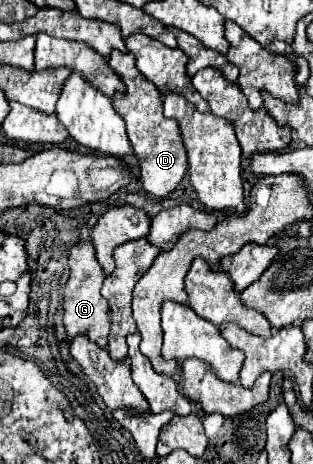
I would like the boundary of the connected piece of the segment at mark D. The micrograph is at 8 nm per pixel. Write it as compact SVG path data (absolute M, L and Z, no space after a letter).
M112 51L108 57L108 63L122 77L126 85L126 91L118 93L112 101L116 111L126 119L126 131L128 131L130 143L134 147L134 153L140 159L142 187L146 189L146 193L154 197L166 197L178 187L178 183L182 181L188 169L186 149L182 147L182 135L178 131L178 123L164 117L162 95L146 77L142 77L140 71L136 71L134 55Z

